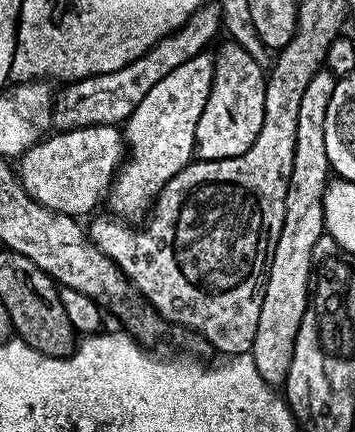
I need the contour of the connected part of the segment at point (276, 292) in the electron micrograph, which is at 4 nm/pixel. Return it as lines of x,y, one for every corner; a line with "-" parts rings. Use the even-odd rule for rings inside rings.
320,68
301,96
301,109
297,112
297,140
293,148
293,172
285,192
283,223
271,249
263,279
261,316
257,316
257,336
253,336
249,353
253,364
257,364
257,372
261,372
261,380
276,388
286,383
289,364
293,364
293,348
297,344
301,316
305,316
307,297
311,291
313,248
325,234
323,192
332,173
329,152
325,152
325,116
329,112
329,100
333,100
336,81
330,70

